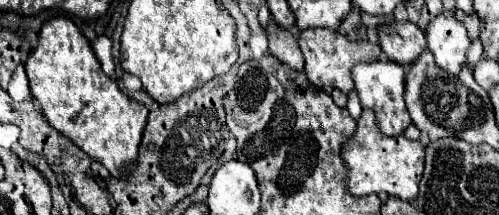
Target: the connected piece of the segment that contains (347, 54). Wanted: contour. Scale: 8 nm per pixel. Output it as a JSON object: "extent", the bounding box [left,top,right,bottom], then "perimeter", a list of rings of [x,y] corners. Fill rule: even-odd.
{"extent":[298,28,380,94],"perimeter":[[[332,28],[300,30],[298,46],[304,54],[304,72],[308,80],[318,88],[338,88],[344,94],[354,90],[350,68],[354,68],[360,62],[376,62],[380,58],[378,44],[370,44],[368,40],[348,40],[338,30],[332,30]]]}

